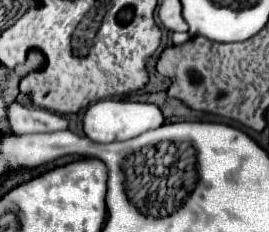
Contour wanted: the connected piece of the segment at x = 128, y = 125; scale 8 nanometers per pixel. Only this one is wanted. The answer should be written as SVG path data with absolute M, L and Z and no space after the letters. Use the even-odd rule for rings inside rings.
M100 100L100 102L92 104L84 114L84 134L92 142L100 142L100 144L130 140L130 138L136 138L142 132L158 128L162 124L164 124L164 116L154 104L128 102L128 100Z

